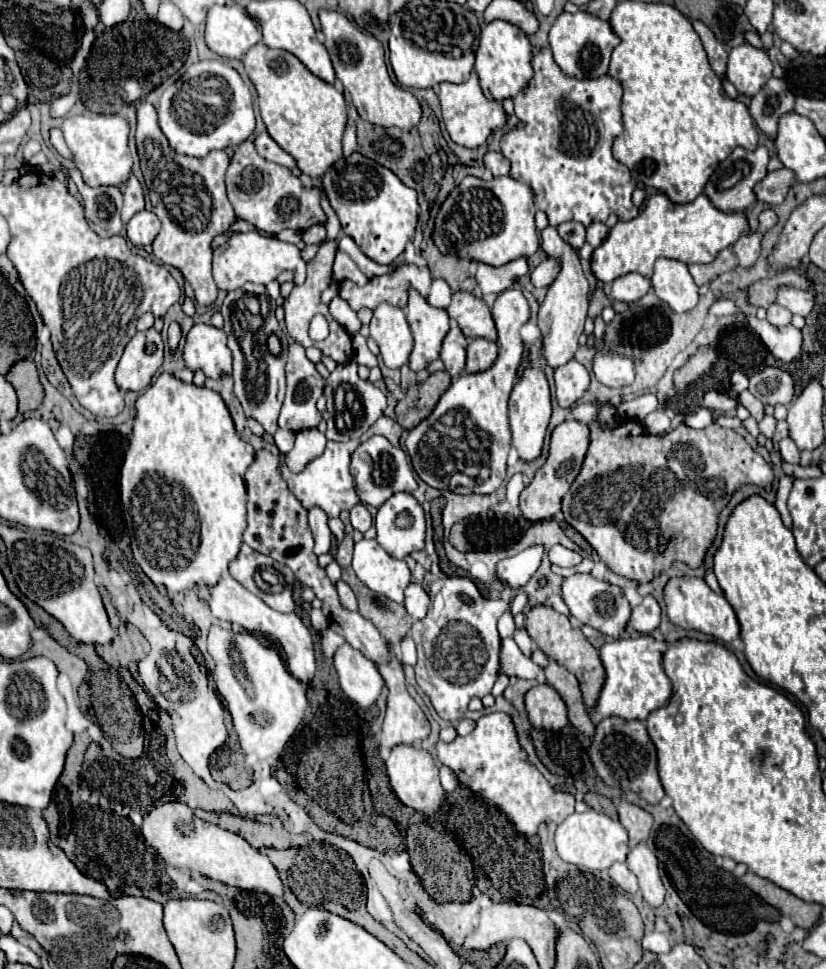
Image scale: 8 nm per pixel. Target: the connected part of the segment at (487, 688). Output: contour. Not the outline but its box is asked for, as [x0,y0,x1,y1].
[411,576,509,722]

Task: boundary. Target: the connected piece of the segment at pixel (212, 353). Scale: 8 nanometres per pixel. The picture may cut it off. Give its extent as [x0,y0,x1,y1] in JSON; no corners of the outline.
[183,324,231,380]

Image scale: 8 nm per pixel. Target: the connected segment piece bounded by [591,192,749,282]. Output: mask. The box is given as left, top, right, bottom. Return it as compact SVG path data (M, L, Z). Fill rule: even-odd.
M659 192L647 200L637 218L617 222L617 226L611 228L605 242L595 248L591 270L601 282L613 282L629 272L639 272L645 278L651 278L657 258L673 258L685 264L709 264L723 248L731 248L743 234L749 234L745 212L721 212L705 194L699 194L687 204L673 204L663 192Z

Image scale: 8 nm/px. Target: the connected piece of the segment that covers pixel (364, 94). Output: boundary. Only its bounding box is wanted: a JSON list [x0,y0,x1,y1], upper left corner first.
[319,10,423,132]

